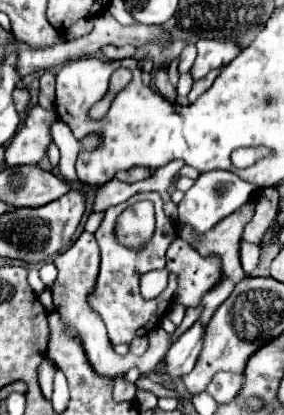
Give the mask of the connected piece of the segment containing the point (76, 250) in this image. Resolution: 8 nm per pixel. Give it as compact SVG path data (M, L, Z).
M83 232L67 252L63 252L55 258L55 266L59 270L59 276L57 276L57 282L53 288L55 312L61 316L61 320L67 326L71 326L77 332L77 338L81 340L81 346L87 354L91 368L95 368L95 372L99 372L99 376L109 376L109 378L123 376L131 368L137 368L141 374L153 372L157 368L159 360L165 356L167 348L171 346L171 342L167 342L167 338L171 338L171 336L161 326L157 326L149 334L149 350L141 358L135 358L135 356L121 358L119 354L115 354L113 346L107 338L107 330L105 330L101 316L87 304L87 298L95 290L95 282L97 282L97 274L99 274L99 246L95 244L95 236L89 232Z

